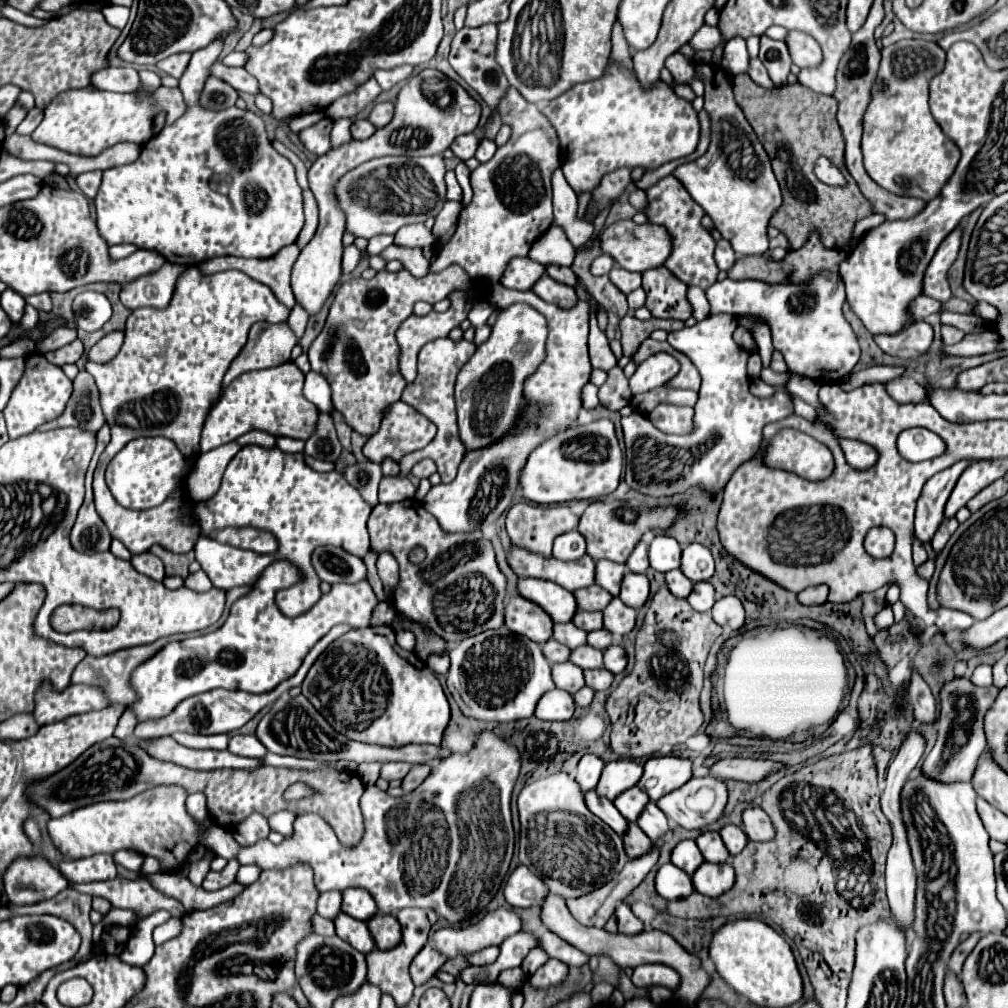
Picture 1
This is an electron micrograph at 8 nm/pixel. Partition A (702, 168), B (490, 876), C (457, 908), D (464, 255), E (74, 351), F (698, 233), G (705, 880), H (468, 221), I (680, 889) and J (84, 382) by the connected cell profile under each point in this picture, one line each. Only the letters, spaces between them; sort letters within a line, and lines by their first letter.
A
B C
D H
E
F
G
I
J

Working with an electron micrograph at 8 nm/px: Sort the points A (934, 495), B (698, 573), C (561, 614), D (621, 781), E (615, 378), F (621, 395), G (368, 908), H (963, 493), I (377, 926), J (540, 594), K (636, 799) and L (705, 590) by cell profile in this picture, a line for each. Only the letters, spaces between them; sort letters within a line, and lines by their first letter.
A
B
C J
D
E F
G
H
I
K
L

